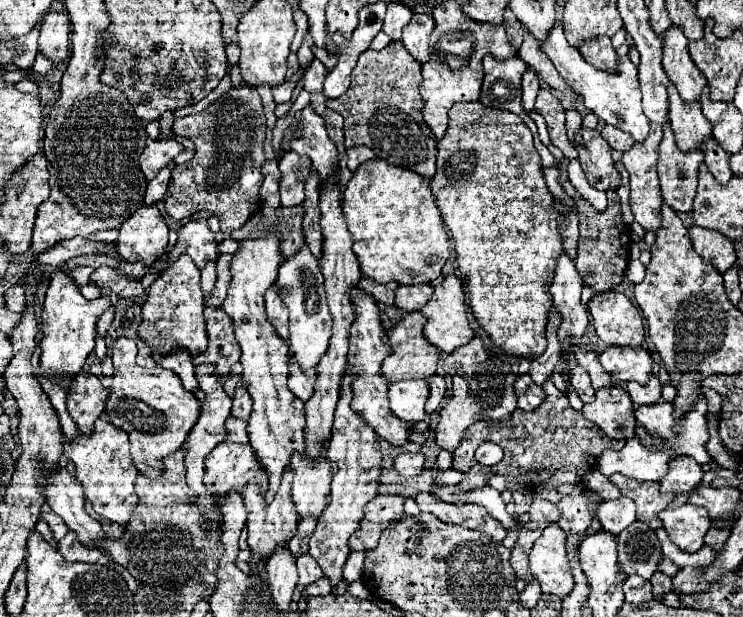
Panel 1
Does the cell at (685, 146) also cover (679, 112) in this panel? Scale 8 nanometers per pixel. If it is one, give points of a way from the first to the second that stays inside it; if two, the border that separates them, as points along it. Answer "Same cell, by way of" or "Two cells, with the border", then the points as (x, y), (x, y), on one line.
Same cell, by way of (679, 124)

